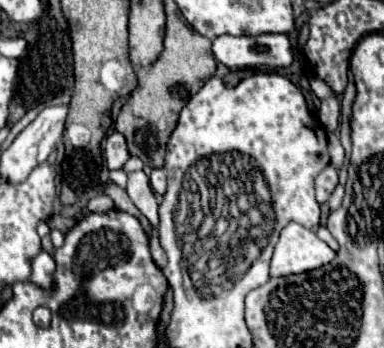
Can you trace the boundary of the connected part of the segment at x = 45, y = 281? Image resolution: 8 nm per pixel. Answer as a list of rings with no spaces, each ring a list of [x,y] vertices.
[[[41,251],[41,253],[31,261],[31,265],[33,265],[31,281],[37,283],[37,285],[43,287],[43,289],[49,289],[49,287],[51,287],[51,277],[53,277],[53,271],[55,271],[55,259],[53,259],[49,253]]]

